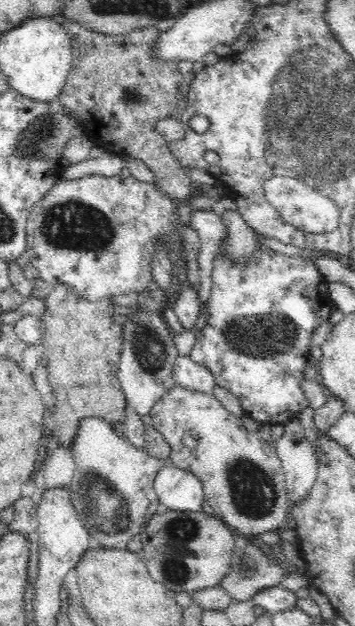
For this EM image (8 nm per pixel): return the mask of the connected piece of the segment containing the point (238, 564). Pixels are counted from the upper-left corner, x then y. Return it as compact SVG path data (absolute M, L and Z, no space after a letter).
M241 534L234 543L230 571L220 582L233 600L251 601L257 592L279 585L285 572L271 561L269 553L263 553Z

